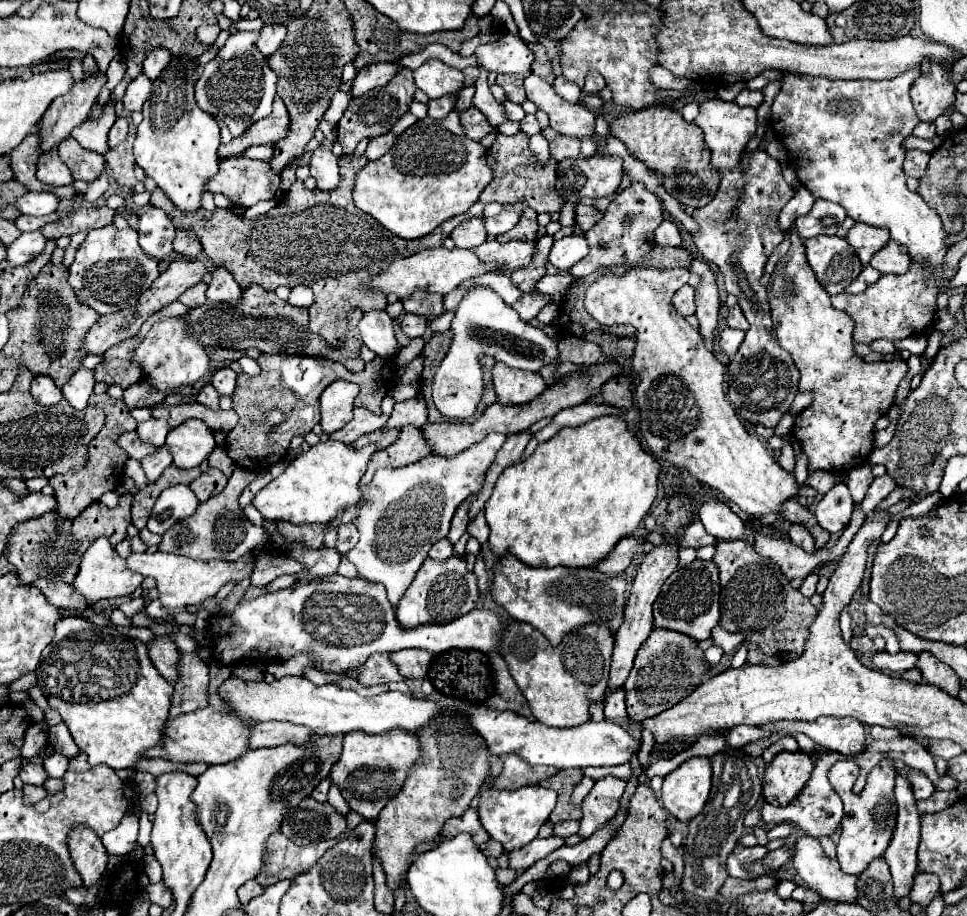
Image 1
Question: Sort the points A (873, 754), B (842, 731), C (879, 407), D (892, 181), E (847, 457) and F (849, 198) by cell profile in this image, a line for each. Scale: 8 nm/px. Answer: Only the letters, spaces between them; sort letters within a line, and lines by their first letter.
A
B
C E
D F

